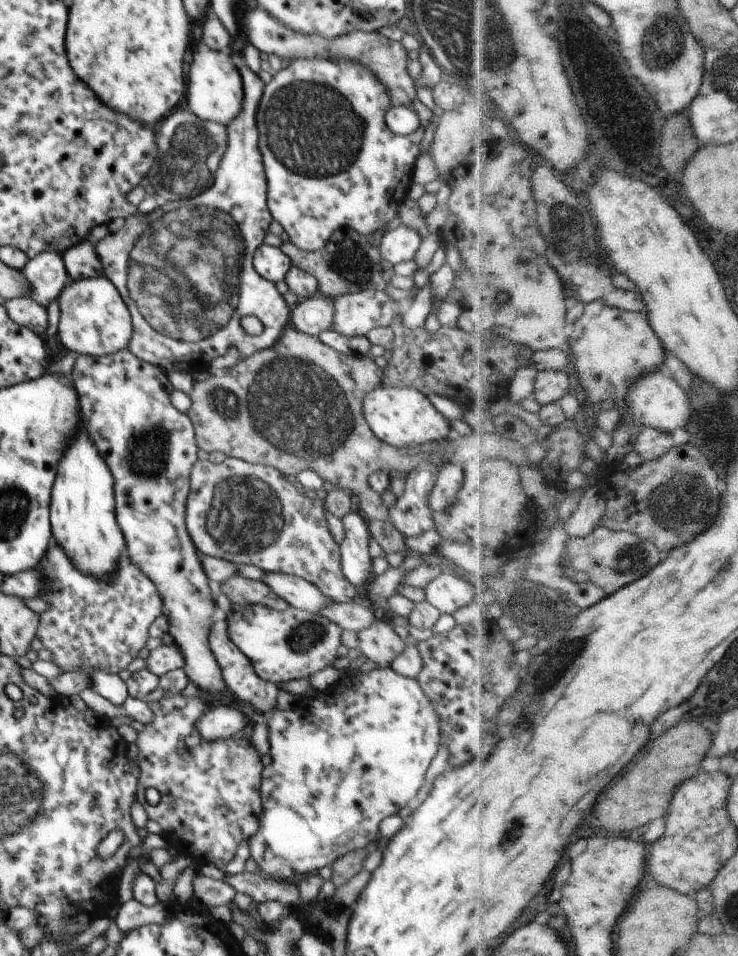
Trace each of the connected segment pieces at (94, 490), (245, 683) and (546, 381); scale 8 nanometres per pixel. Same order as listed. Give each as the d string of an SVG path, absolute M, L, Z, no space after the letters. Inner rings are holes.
M82 426L58 462L58 474L52 484L50 522L54 542L66 550L82 574L108 578L118 570L118 562L126 556L126 540L116 522L112 473Z
M227 619L216 621L210 629L208 635L210 642L210 650L222 670L222 676L230 693L236 696L238 702L255 713L256 716L267 714L276 707L276 698L278 695L278 685L272 682L263 681L256 671L253 669L249 658L230 640L228 636L228 621Z
M570 370L541 371L535 388L534 395L543 405L562 400L572 390Z

